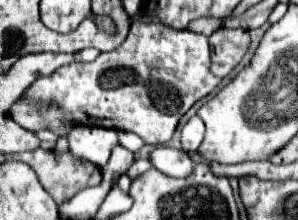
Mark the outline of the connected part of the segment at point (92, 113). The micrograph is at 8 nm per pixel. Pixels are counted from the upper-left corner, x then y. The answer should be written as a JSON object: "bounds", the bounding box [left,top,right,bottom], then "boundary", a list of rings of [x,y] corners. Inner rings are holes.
{"bounds":[26,22,220,144],"boundary":[[[132,22],[130,32],[118,48],[110,52],[102,52],[94,62],[72,62],[64,68],[58,68],[56,74],[36,80],[28,90],[26,98],[40,102],[54,102],[68,116],[78,120],[78,124],[88,126],[102,126],[102,128],[118,128],[126,132],[138,134],[146,144],[166,144],[180,118],[192,108],[194,102],[208,96],[218,84],[220,78],[216,78],[210,70],[210,50],[208,50],[208,38],[204,34],[188,32],[188,30],[172,30],[168,26],[160,26],[154,22]]]}

